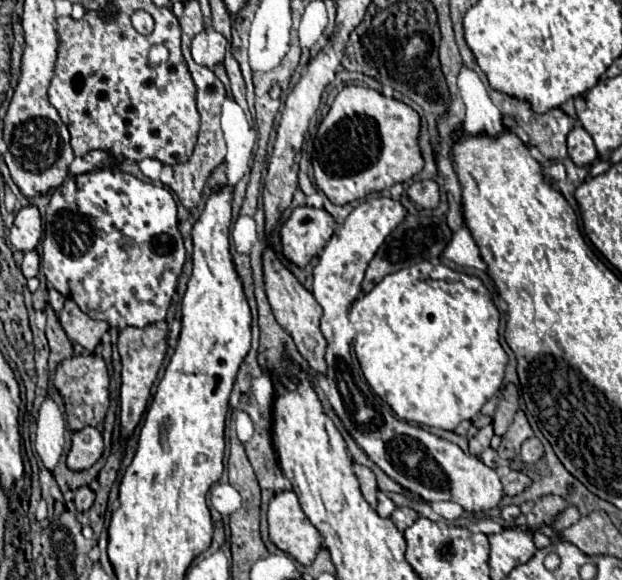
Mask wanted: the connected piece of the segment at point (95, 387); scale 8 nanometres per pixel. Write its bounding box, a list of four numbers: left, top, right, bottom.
[54,354,108,430]

